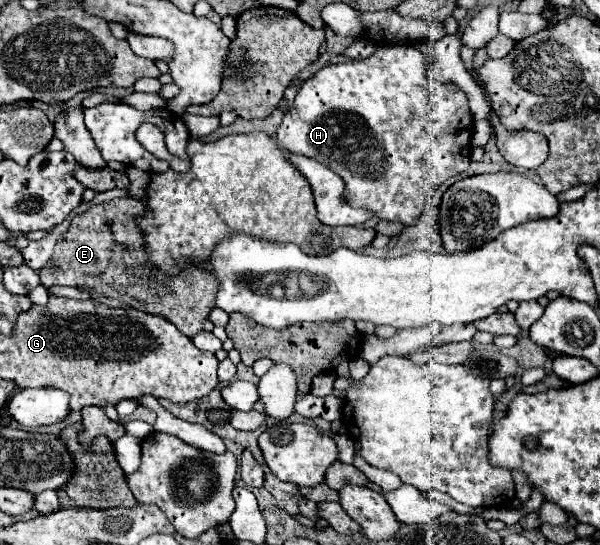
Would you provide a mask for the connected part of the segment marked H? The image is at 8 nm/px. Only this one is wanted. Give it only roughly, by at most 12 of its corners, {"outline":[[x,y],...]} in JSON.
{"outline":[[379,47],[299,87],[277,143],[415,225],[469,167],[465,93]]}

